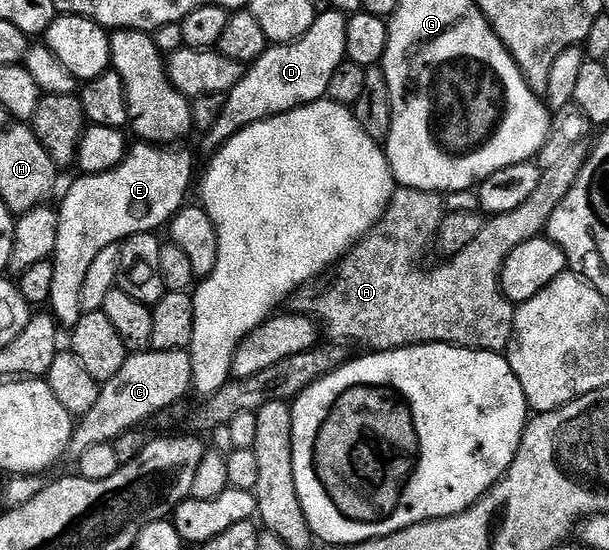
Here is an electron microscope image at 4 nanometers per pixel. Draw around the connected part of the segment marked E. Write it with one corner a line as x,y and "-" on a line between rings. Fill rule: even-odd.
145,140
137,143
137,146
136,143
129,145
128,155
108,172
77,177
64,204
58,208
60,223
50,310
61,323
80,321
80,297
86,274
102,248
120,246
136,234
150,234
159,231
159,226
167,227
189,201
188,189
196,174
191,152

